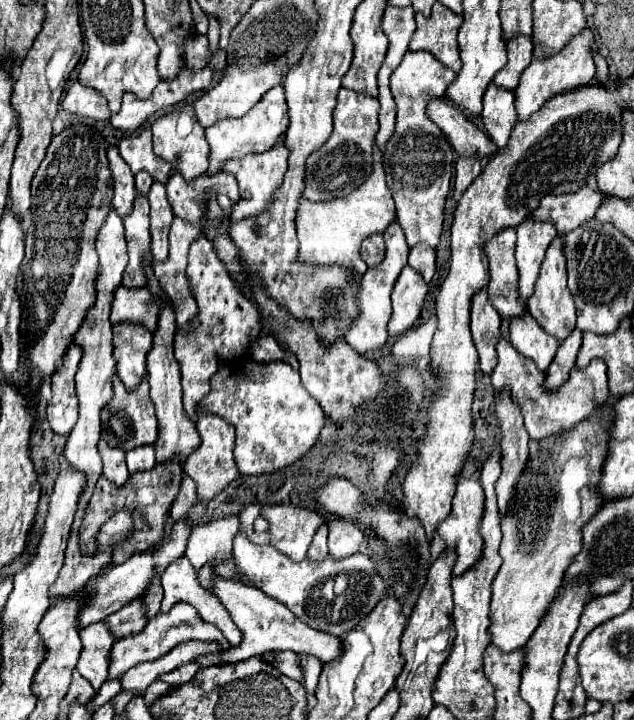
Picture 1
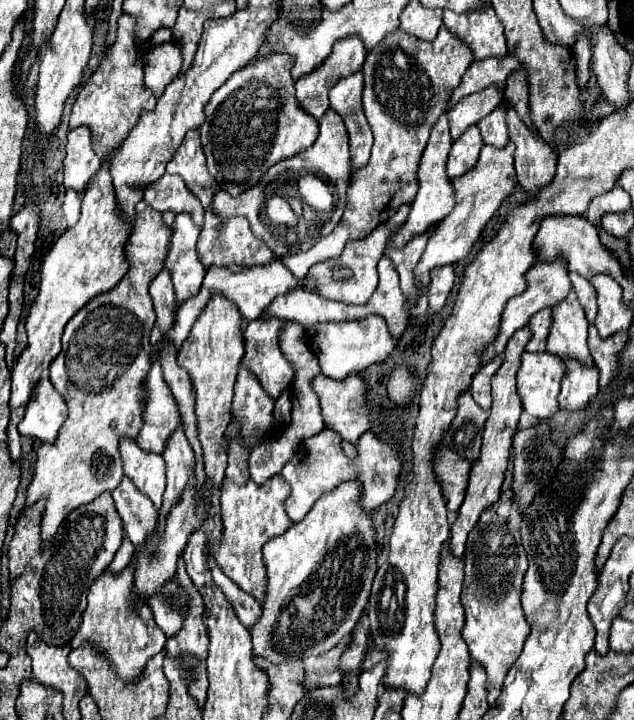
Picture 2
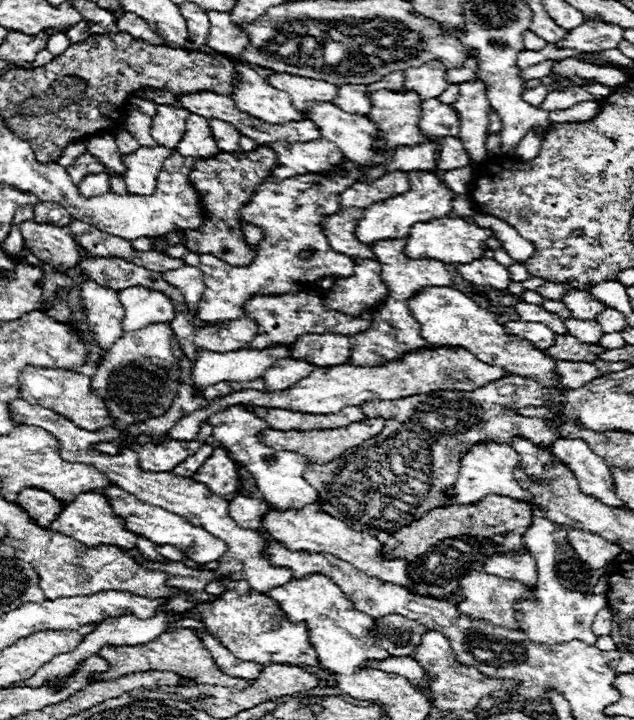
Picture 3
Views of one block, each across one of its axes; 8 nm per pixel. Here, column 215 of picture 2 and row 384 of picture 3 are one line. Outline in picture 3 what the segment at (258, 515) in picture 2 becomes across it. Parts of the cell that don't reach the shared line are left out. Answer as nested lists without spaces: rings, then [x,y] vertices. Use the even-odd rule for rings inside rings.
[[[430,286],[426,290],[418,290],[418,294],[410,298],[408,308],[420,322],[422,338],[428,342],[428,346],[460,346],[472,352],[480,362],[506,368],[512,374],[532,378],[548,388],[552,386],[562,388],[556,380],[552,380],[554,376],[552,358],[548,358],[542,350],[534,348],[524,338],[508,334],[506,328],[496,322],[494,314],[480,308],[472,298],[462,294],[454,286]]]

